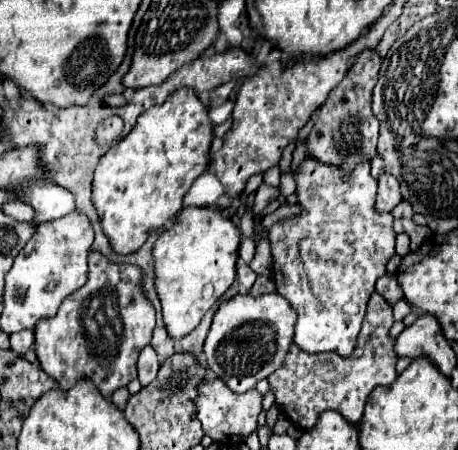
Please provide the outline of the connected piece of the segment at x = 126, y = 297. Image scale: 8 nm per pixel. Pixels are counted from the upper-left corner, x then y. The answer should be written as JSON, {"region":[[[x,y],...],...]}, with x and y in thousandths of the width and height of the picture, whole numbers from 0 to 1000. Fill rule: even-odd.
{"region":[[[197,560],[188,631],[135,671],[118,707],[79,720],[74,778],[87,818],[114,836],[135,867],[192,840],[227,884],[240,884],[249,867],[275,862],[297,840],[306,778],[328,764],[341,720],[332,676],[306,653],[306,622],[306,596],[258,591],[223,564]]]}

